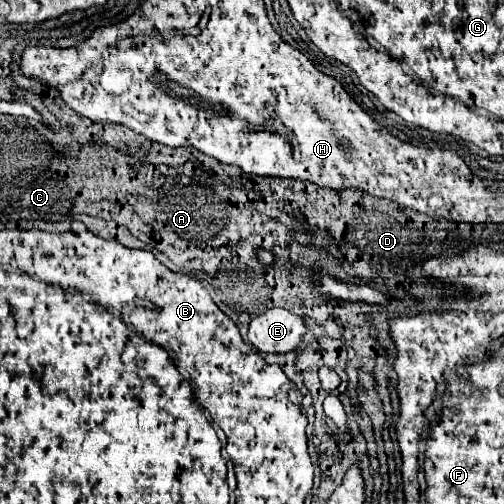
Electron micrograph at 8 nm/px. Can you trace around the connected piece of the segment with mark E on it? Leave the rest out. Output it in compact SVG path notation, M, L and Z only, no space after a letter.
M271 308L251 320L247 338L259 352L293 352L307 330L301 316L285 308Z

